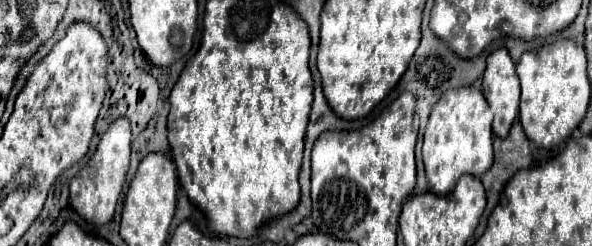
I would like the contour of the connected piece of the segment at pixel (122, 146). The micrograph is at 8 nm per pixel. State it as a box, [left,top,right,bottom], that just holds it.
[70,118,130,224]

